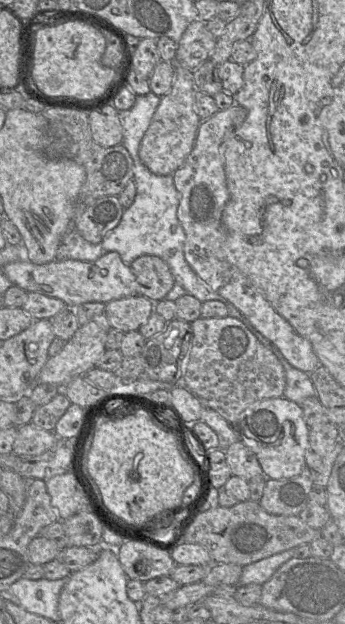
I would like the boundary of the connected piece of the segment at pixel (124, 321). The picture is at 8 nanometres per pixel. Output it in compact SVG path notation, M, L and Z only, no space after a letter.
M132 295L105 304L104 314L111 328L124 334L138 331L154 313L155 302L142 295Z

